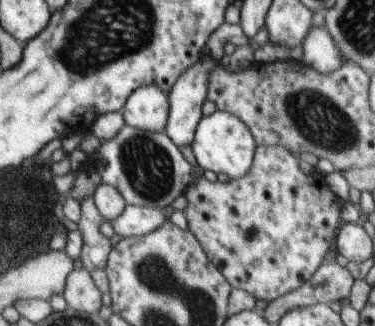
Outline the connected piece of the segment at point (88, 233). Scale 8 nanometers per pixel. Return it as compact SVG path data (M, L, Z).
M83 198L80 206L83 215L78 226L83 235L83 249L78 265L91 274L106 268L113 246L103 232L105 221L96 209L93 198Z

